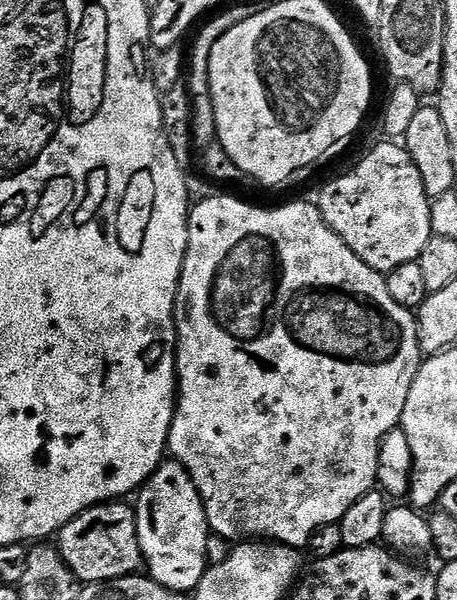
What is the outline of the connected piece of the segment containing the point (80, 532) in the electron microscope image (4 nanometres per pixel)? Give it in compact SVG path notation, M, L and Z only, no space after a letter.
M114 499L108 503L92 505L71 519L71 523L64 525L60 533L56 534L56 548L61 550L62 559L78 581L114 581L116 577L136 574L142 568L137 514L132 504L125 504L129 503Z

